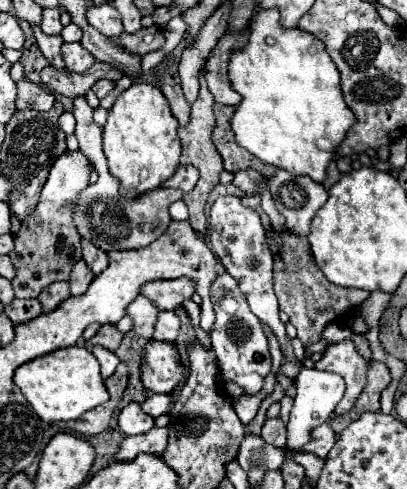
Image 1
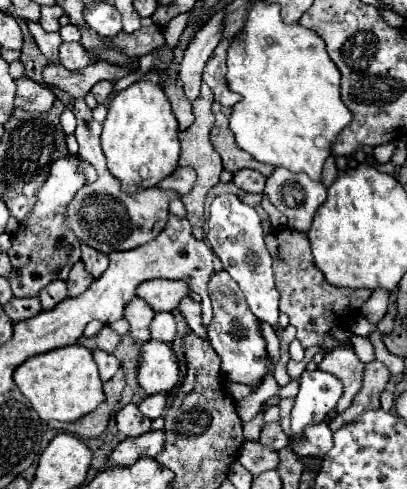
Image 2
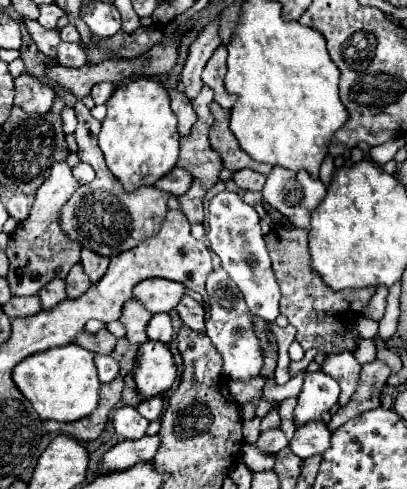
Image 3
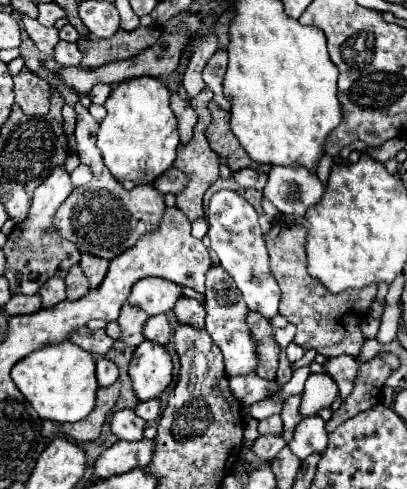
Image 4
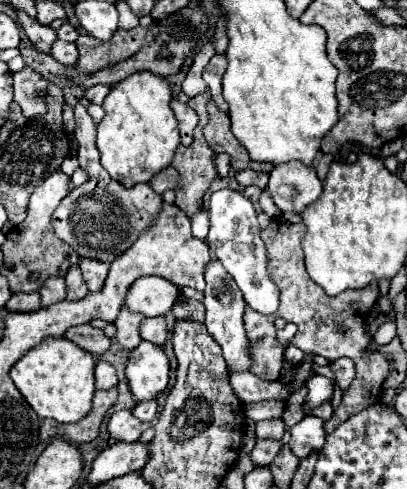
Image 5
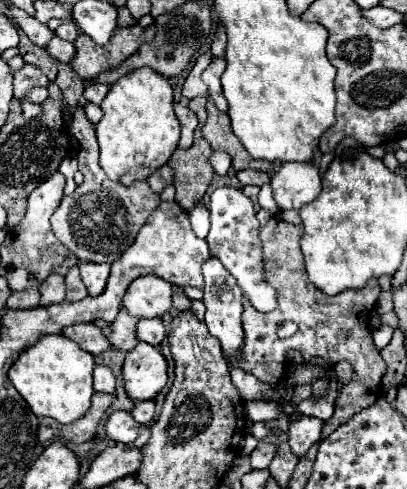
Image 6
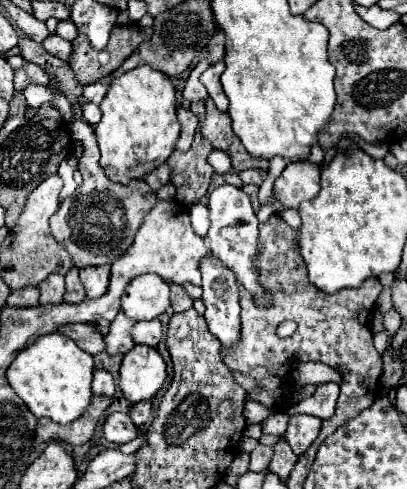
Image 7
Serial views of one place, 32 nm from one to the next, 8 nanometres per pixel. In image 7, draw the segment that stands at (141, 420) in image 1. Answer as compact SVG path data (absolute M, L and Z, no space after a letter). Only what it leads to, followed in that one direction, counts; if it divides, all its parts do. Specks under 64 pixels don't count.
M114 412L104 422L104 436L114 444L126 444L138 436L138 426L132 422L130 414Z

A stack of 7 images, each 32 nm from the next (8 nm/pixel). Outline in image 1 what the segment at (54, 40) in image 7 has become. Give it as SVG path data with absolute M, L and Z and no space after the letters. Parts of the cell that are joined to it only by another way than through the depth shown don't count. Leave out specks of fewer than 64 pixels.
M64 44L62 56L70 72L86 72L94 64L94 56L82 44Z

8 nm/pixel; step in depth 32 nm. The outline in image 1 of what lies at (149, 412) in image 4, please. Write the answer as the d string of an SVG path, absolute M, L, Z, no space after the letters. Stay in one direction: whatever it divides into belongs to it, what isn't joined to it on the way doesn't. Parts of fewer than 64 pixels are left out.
M150 394L142 402L144 412L148 412L154 418L158 418L160 414L166 414L170 410L170 406L172 406L172 396L170 394Z

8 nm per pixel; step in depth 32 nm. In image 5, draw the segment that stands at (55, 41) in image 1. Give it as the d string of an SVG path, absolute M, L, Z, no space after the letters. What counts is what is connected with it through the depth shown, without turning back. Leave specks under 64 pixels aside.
M16 12L16 14L18 14L18 22L22 24L22 28L24 28L26 36L30 38L30 42L32 42L38 50L50 54L50 48L52 48L54 40L58 38L56 30L50 28L50 26L42 26L38 20L30 18L30 16L24 14L24 12Z

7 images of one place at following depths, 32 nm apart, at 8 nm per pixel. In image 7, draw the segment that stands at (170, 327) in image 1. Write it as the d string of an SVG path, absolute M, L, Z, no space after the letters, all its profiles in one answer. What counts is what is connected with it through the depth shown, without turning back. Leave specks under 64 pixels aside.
M158 318L154 320L142 320L132 328L132 338L136 340L136 344L148 344L148 346L158 346L158 342L162 340L162 322Z

